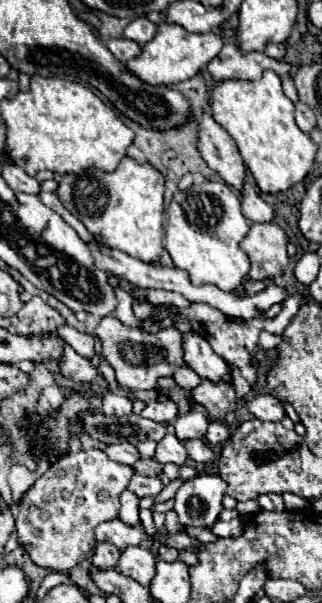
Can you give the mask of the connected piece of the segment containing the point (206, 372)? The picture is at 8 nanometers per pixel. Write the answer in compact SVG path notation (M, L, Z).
M189 335L185 339L185 359L189 359L189 367L201 377L213 383L233 383L231 367L219 357L205 337Z

